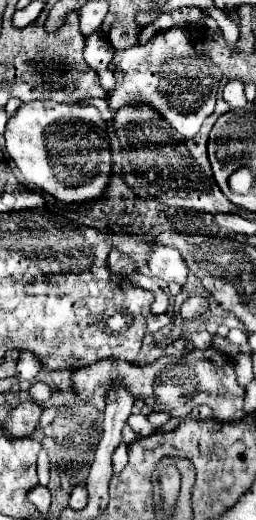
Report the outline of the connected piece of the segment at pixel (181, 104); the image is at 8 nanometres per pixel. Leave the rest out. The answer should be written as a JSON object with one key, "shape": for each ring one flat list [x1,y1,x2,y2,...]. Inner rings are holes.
{"shape":[[184,25,172,27,154,35,142,47,128,47,114,51,112,73,116,79,114,91,108,93,106,103,112,111,122,105,152,105,182,137,194,137,206,117,214,111,216,91,220,83,220,71,212,59,198,53,190,43,190,33]]}

